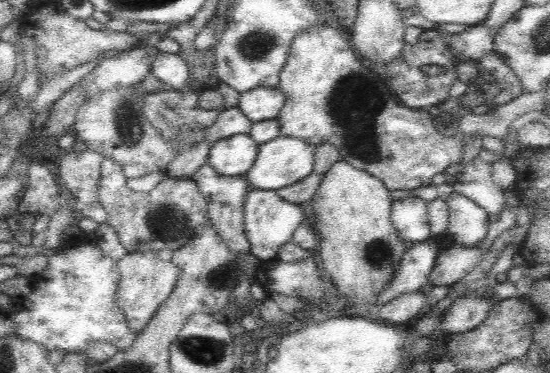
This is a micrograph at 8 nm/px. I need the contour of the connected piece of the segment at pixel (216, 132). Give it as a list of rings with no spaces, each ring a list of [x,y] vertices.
[[[238,105],[219,112],[213,125],[204,129],[206,139],[211,146],[217,140],[226,139],[236,134],[247,134],[254,123],[245,117]]]

